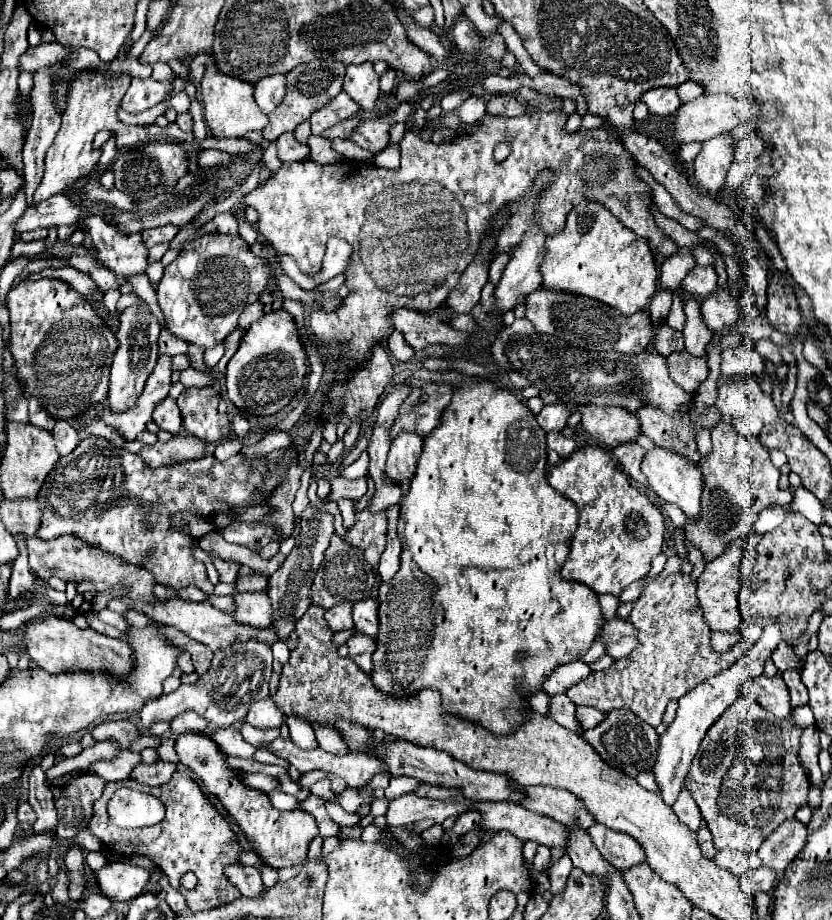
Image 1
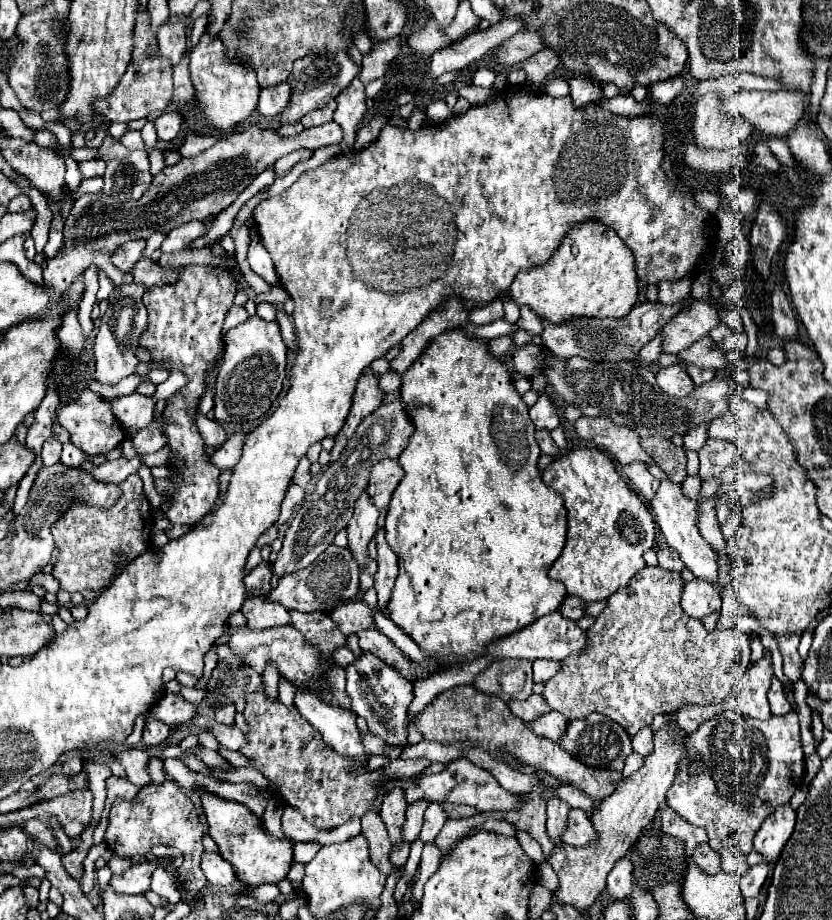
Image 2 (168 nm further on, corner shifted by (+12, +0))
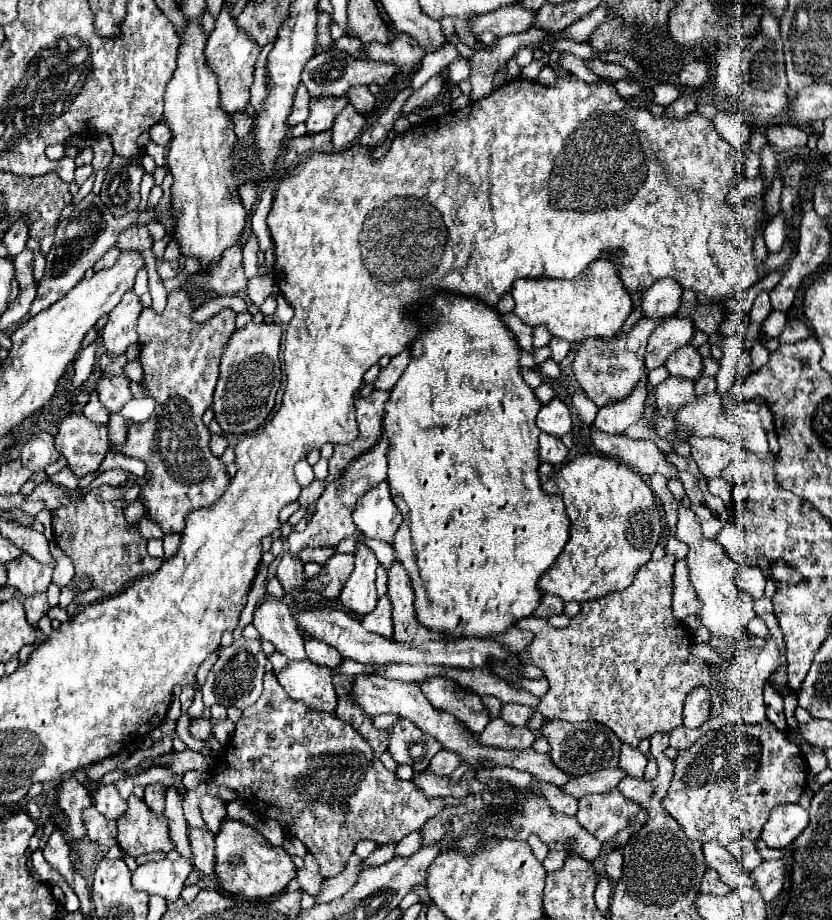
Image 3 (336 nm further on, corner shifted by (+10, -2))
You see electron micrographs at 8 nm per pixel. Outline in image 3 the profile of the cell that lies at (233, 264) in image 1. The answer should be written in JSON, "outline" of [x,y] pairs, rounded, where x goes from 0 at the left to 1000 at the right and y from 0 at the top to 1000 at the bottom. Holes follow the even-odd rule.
{"outline":[[[207,315],[202,320],[202,330],[195,339],[173,335],[166,346],[166,363],[168,363],[166,374],[168,374],[168,396],[173,400],[173,420],[180,424],[180,430],[188,433],[188,446],[173,461],[163,461],[154,467],[147,493],[175,502],[175,509],[183,520],[168,535],[168,539],[173,550],[178,552],[178,561],[188,565],[200,580],[202,578],[216,580],[221,576],[221,563],[233,554],[255,550],[262,541],[267,541],[276,524],[272,507],[252,491],[250,485],[252,467],[243,461],[243,450],[255,441],[255,428],[264,407],[262,402],[264,385],[269,383],[276,363],[284,359],[281,354],[284,339],[279,335],[267,335],[267,339],[255,343],[252,348],[233,350],[231,348],[233,337],[236,333],[228,320],[219,320],[219,315]]]}

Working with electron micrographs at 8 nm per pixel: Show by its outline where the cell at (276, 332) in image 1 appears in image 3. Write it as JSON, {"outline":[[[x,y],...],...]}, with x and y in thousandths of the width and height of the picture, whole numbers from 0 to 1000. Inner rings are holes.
{"outline":[[[298,350],[293,357],[284,359],[264,391],[264,411],[257,424],[255,446],[269,470],[296,472],[305,470],[327,448],[332,426],[337,422],[337,365],[339,357],[334,350]]]}

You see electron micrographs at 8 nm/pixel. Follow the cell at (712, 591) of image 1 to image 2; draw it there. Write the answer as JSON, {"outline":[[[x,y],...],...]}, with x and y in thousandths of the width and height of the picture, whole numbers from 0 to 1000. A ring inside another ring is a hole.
{"outline":[[[829,630],[822,635],[822,643],[820,643],[820,663],[832,670],[832,672],[846,672],[849,667],[856,667],[861,663],[865,663],[868,650],[863,648],[863,643],[856,639],[856,635],[846,633],[846,630]]]}

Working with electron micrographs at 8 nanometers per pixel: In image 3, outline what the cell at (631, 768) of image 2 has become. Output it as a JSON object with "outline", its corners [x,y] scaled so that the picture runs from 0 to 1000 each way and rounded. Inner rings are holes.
{"outline":[[[798,604],[796,609],[781,609],[767,620],[760,637],[748,643],[733,643],[726,650],[709,652],[700,657],[700,665],[688,672],[683,683],[656,685],[659,674],[637,670],[620,676],[623,683],[632,683],[642,689],[642,696],[630,704],[623,715],[625,720],[642,722],[654,728],[661,743],[659,752],[649,759],[644,772],[659,783],[700,785],[716,783],[728,787],[750,809],[764,813],[769,804],[781,804],[788,796],[805,796],[820,787],[820,770],[825,757],[841,746],[851,746],[853,752],[853,778],[863,778],[870,770],[865,746],[865,726],[834,713],[829,709],[832,693],[820,674],[808,667],[808,646],[810,646],[810,607]]]}

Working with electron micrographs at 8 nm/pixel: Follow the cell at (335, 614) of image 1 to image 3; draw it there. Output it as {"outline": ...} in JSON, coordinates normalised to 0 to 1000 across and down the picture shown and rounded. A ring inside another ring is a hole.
{"outline":[[[466,648],[454,650],[452,661],[445,667],[438,667],[433,672],[433,678],[450,689],[457,689],[462,693],[471,693],[471,672],[469,672],[469,654]]]}

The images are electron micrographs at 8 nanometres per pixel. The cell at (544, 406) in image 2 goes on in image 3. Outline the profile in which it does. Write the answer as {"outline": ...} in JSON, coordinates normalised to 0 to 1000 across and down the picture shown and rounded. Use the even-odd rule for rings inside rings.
{"outline":[[[663,433],[659,439],[654,439],[644,452],[644,463],[666,474],[678,474],[688,465],[688,452],[678,437],[671,433]]]}

